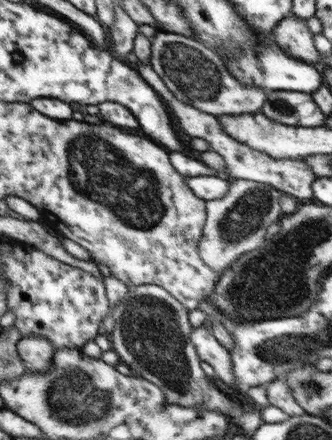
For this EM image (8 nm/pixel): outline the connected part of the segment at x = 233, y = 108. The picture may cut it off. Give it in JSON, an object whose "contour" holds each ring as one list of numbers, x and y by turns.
{"contour":[[159,30,152,37,151,50,150,64,175,98,203,113,215,117,258,114,267,102,266,89,239,82,218,54,195,38]]}

